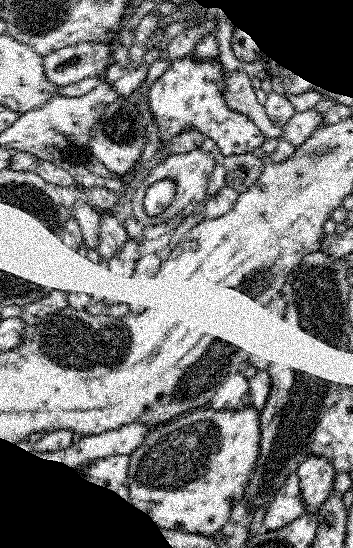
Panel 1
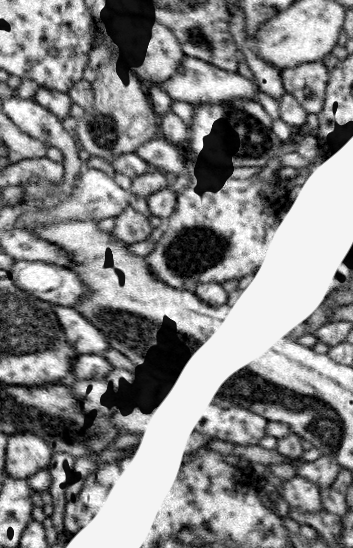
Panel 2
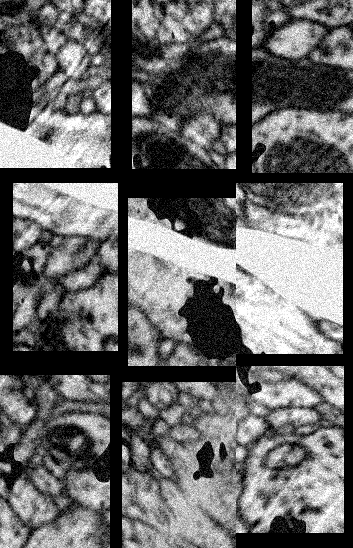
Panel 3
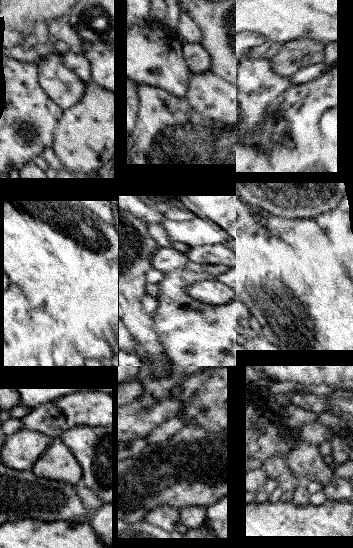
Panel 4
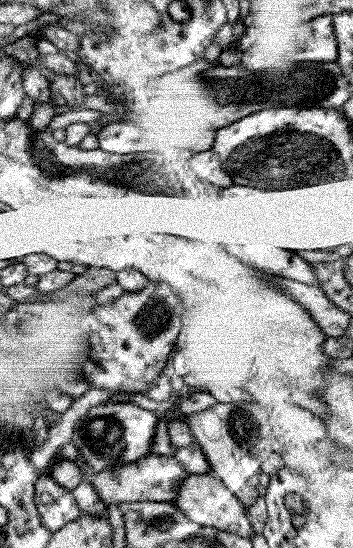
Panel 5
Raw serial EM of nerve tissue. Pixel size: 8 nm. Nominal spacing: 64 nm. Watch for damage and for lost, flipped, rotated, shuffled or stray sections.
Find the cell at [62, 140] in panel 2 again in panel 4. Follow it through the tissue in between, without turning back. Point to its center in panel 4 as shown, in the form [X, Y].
[201, 232]

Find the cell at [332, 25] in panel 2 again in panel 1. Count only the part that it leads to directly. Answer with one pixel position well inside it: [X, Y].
[7, 71]

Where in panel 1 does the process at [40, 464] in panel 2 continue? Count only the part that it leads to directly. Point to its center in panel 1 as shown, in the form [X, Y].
[316, 477]

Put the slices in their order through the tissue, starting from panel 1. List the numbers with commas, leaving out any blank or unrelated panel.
1, 4, 3, 5, 2

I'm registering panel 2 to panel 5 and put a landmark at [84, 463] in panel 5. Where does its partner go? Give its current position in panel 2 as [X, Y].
[270, 119]

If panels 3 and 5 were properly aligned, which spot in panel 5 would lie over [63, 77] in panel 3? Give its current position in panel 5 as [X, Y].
[62, 115]

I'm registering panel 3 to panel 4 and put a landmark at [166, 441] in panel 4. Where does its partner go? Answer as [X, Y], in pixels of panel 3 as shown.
[198, 51]

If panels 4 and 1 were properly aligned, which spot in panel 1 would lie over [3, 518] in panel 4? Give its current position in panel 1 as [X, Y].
[267, 435]

